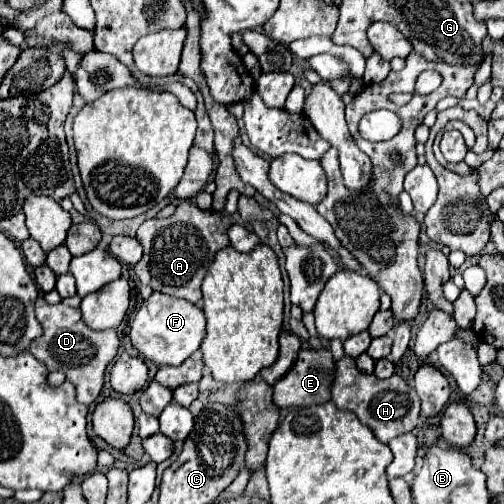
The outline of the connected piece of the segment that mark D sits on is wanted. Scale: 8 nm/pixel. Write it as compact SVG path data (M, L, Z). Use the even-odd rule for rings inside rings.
M39 296L35 302L35 314L37 320L43 324L43 336L39 336L31 344L31 354L37 360L41 360L49 368L49 372L53 370L65 372L67 380L73 382L77 388L77 400L81 404L91 404L103 388L103 376L107 364L117 356L119 350L117 332L115 330L95 332L87 328L87 324L83 322L79 308L71 308L65 304L51 306L43 300L43 296Z

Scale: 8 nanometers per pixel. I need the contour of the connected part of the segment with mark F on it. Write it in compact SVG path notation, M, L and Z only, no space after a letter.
M153 292L153 296L149 300L145 300L131 324L131 342L133 346L143 354L143 358L153 360L157 366L179 366L183 364L203 342L205 338L205 316L203 310L183 298L175 298L169 294L161 294L161 292Z

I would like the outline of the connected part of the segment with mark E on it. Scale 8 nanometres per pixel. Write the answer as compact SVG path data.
M301 350L293 368L273 386L273 402L279 408L311 406L331 400L331 382L335 376L335 360L329 350Z

